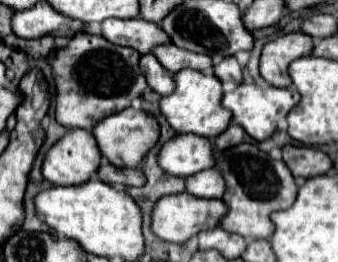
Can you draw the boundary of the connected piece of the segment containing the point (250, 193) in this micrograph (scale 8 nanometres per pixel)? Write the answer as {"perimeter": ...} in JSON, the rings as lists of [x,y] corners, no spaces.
{"perimeter":[[[243,141],[235,147],[215,153],[215,169],[221,171],[227,191],[223,201],[227,205],[227,215],[221,219],[221,227],[229,233],[237,233],[247,241],[253,239],[269,239],[273,233],[273,223],[269,213],[287,209],[297,197],[297,185],[283,161],[269,157],[255,143]]]}

